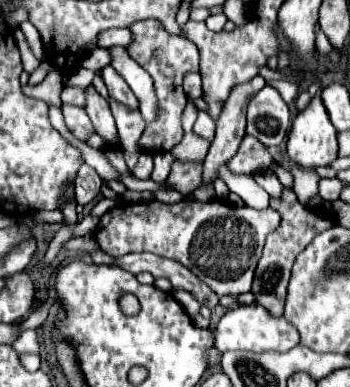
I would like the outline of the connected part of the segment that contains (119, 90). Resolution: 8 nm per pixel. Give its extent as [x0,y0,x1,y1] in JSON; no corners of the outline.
[102,65,138,111]

